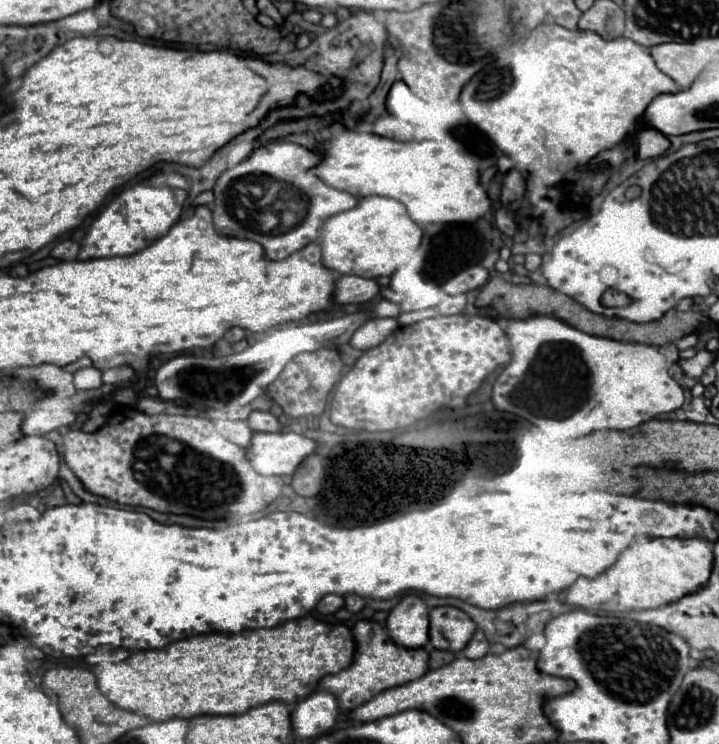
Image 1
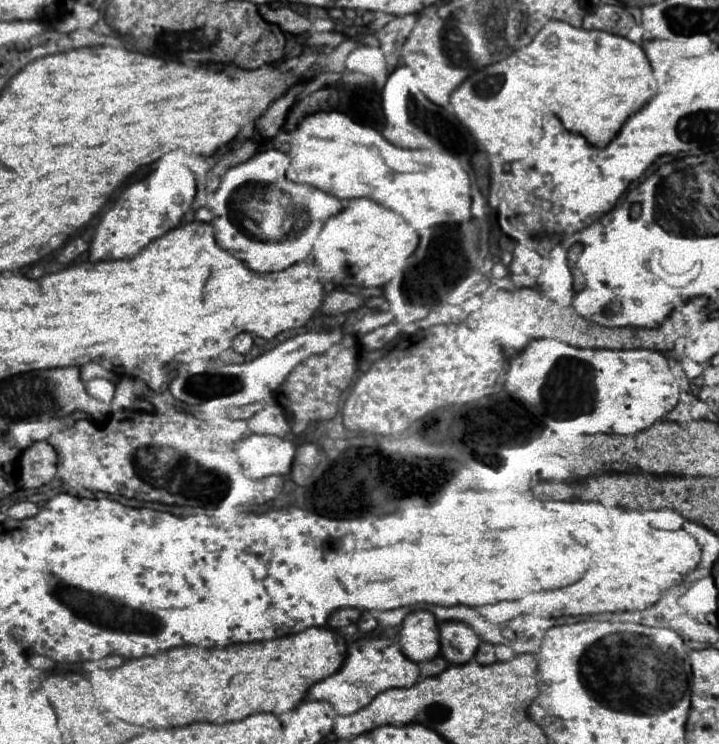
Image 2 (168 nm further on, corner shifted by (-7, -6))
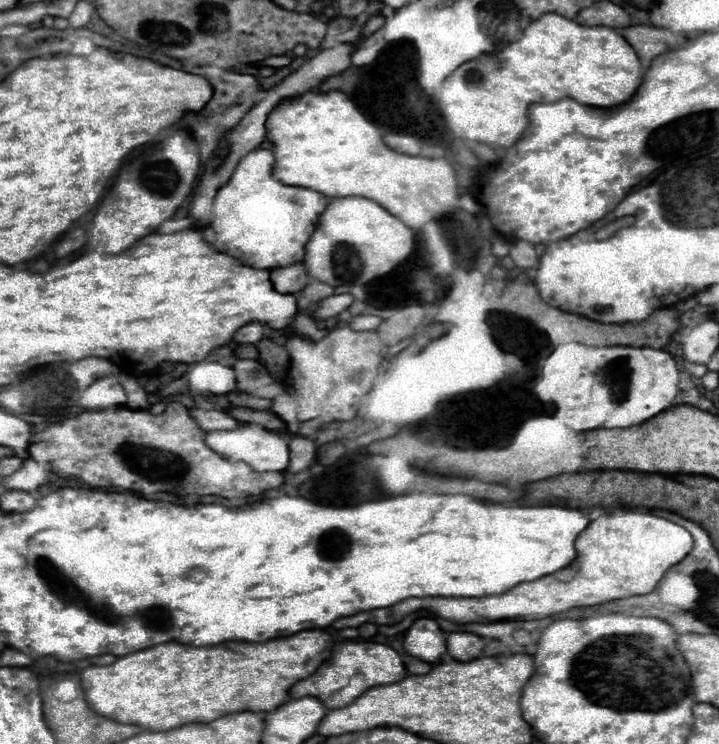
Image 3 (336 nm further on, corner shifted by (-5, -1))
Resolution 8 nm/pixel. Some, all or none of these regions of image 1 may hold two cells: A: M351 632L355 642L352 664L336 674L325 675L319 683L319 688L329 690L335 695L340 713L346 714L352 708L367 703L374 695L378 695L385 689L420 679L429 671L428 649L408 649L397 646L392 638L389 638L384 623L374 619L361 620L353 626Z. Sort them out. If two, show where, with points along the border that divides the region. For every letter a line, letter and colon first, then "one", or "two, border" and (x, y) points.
A: one

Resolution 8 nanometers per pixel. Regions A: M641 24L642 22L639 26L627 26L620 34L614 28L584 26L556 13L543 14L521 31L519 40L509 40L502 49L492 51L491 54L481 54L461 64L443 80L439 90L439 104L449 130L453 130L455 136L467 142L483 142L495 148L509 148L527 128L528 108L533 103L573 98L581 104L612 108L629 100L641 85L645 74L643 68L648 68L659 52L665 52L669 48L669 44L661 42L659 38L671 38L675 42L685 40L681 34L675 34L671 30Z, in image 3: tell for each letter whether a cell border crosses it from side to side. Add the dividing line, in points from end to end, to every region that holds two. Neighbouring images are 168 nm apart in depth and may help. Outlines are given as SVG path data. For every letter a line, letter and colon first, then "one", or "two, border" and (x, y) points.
A: two, border (621, 33), (622, 37), (635, 52), (642, 68)

